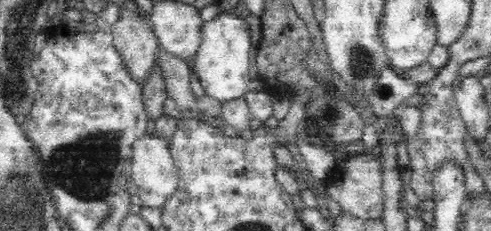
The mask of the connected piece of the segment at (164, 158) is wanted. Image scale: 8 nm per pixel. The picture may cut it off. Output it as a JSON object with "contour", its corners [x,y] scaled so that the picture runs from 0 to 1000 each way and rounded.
{"contour":[[[299,584],[279,615],[269,693],[267,766],[283,810],[287,900],[308,918],[328,918],[348,874],[363,814],[360,727],[346,667],[346,632],[332,619],[320,589]]]}

